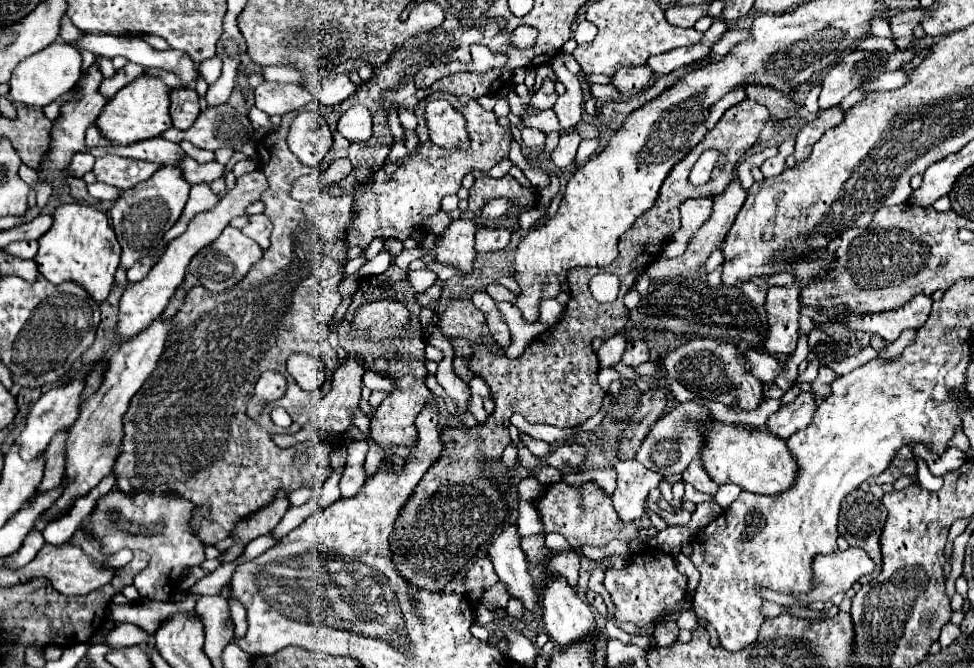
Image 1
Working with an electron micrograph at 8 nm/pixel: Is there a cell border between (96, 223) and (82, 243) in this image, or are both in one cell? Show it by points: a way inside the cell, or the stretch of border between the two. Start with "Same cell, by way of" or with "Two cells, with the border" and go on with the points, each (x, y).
Same cell, by way of (89, 232)

